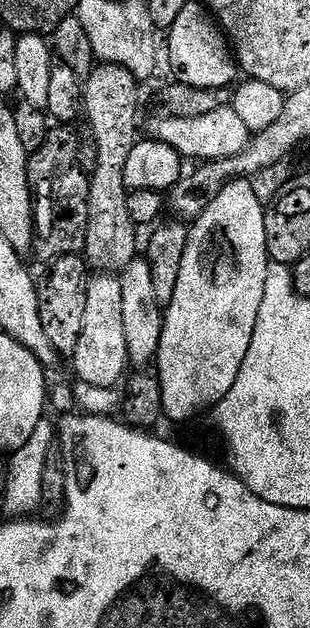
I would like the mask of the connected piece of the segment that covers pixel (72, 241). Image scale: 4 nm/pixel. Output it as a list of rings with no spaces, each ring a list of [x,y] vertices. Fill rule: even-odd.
[[[72,128],[49,129],[48,139],[37,149],[31,151],[28,160],[28,183],[32,186],[34,195],[34,217],[36,229],[34,231],[34,250],[47,260],[55,260],[61,254],[80,254],[86,244],[86,232],[88,231],[88,197],[92,183],[89,175],[84,174],[82,167],[76,163],[75,150],[80,142],[76,139]]]

